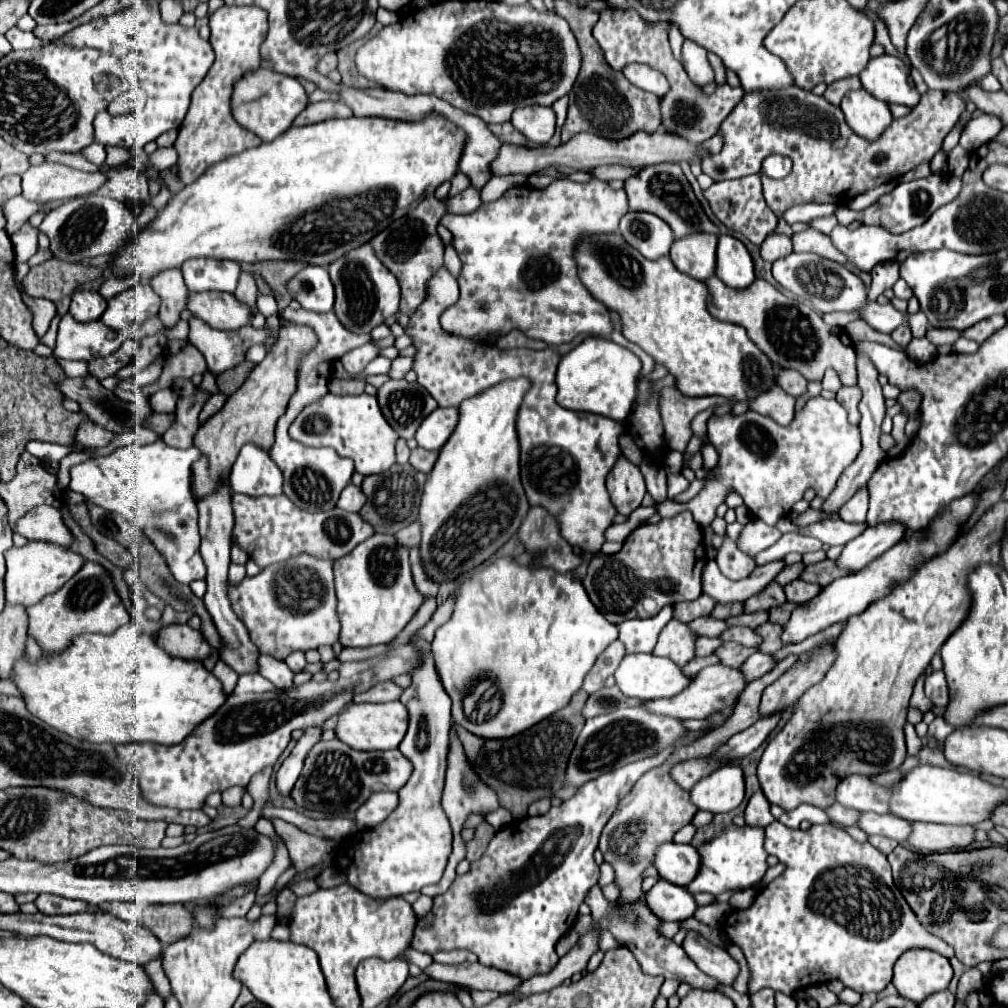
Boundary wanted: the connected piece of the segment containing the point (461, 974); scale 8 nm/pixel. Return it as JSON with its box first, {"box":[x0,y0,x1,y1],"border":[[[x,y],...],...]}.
{"box":[425,964,523,992],"border":[[[431,964],[425,974],[433,980],[461,984],[469,990],[497,990],[497,992],[511,992],[519,988],[523,982],[521,976],[511,976],[507,972],[499,972],[499,968],[487,968],[483,964],[459,964],[459,966],[445,966],[445,964]]]}

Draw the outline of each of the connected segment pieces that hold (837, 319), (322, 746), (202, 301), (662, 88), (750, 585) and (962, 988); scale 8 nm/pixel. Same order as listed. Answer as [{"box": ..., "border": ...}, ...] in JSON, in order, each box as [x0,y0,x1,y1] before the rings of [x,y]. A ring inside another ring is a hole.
[{"box":[823,312,861,328],"border":[[[833,312],[833,314],[825,314],[823,316],[825,324],[839,326],[839,328],[845,328],[849,322],[855,322],[855,320],[861,320],[859,312]]]},{"box":[291,740,413,816],"border":[[[319,740],[303,764],[303,772],[291,792],[295,804],[333,816],[351,816],[375,792],[399,792],[413,772],[411,762],[399,750],[359,752],[341,740]]]},{"box":[187,292,251,330],"border":[[[227,292],[189,294],[187,310],[217,330],[237,330],[251,322],[249,306]]]},{"box":[623,64,669,96],"border":[[[629,64],[629,66],[623,70],[623,74],[625,74],[625,78],[627,78],[631,84],[635,84],[637,88],[641,88],[641,90],[645,90],[645,92],[651,92],[651,94],[655,94],[655,96],[665,96],[665,94],[669,92],[669,82],[667,82],[667,78],[665,78],[661,72],[649,68],[649,66]]]},{"box":[701,560,785,604],"border":[[[709,560],[705,564],[703,576],[701,576],[701,580],[703,580],[703,592],[707,592],[719,604],[723,604],[723,602],[743,602],[743,600],[747,600],[747,598],[763,592],[763,588],[767,588],[767,584],[771,584],[775,580],[775,576],[783,568],[785,568],[783,560],[769,562],[765,566],[757,566],[755,572],[749,578],[731,582],[731,580],[727,580],[721,574],[717,562]]]},{"box":[957,968,983,1000],"border":[[[969,968],[961,980],[959,980],[959,988],[957,988],[957,1000],[965,1000],[967,994],[971,990],[979,990],[983,984],[983,974],[979,972],[979,968]]]}]

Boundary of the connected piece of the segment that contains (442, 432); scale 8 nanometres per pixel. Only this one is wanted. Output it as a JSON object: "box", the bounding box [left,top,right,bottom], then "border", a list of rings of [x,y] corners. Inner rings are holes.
{"box":[417,408,459,450],"border":[[[435,408],[417,430],[417,444],[425,450],[439,450],[453,434],[459,422],[457,408]]]}

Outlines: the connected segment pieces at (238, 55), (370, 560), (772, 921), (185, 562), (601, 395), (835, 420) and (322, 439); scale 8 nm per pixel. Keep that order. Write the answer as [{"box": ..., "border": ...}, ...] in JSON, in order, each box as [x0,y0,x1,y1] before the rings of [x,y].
[{"box":[175,6,267,184],"border":[[[221,6],[209,16],[209,44],[215,52],[215,62],[205,80],[195,88],[189,112],[175,140],[175,150],[179,154],[179,178],[185,184],[195,182],[209,166],[261,144],[257,134],[239,126],[231,116],[231,92],[233,84],[245,72],[259,68],[259,46],[265,40],[267,28],[267,12],[257,6]]]},{"box":[335,534,423,648],"border":[[[373,534],[351,550],[351,554],[335,560],[335,590],[339,600],[341,644],[345,648],[391,642],[423,604],[411,576],[407,548],[399,546],[397,540],[387,534]]]},{"box":[723,820,953,994],"border":[[[775,820],[765,828],[765,850],[783,862],[783,874],[763,888],[747,910],[737,910],[735,922],[733,912],[727,920],[723,920],[725,934],[743,950],[749,962],[751,994],[761,988],[791,994],[793,990],[803,990],[811,984],[825,984],[831,980],[841,980],[847,988],[859,994],[881,992],[893,978],[893,964],[909,948],[931,948],[945,958],[953,958],[953,948],[919,924],[915,912],[893,884],[887,858],[869,842],[855,842],[845,830],[831,824],[813,824],[809,830],[793,830]]]},{"box":[69,440,207,584],"border":[[[163,440],[145,444],[145,446],[129,444],[129,446],[117,448],[109,456],[91,458],[91,460],[85,460],[85,462],[73,466],[69,470],[69,476],[71,476],[69,490],[81,494],[87,502],[91,502],[95,506],[121,514],[131,524],[135,524],[135,528],[139,528],[155,544],[159,554],[163,554],[163,558],[169,564],[177,582],[189,584],[193,580],[205,580],[207,568],[203,564],[203,558],[199,556],[201,536],[199,536],[199,528],[197,528],[197,502],[191,492],[191,464],[195,460],[199,460],[199,456],[201,454],[195,446],[191,446],[187,450],[179,450],[179,448],[167,446]]]},{"box":[557,338,641,420],"border":[[[587,338],[567,352],[557,368],[557,402],[575,412],[593,412],[613,420],[625,420],[637,396],[635,380],[641,372],[641,360],[627,348],[609,338]]]},{"box":[659,396,861,528],"border":[[[821,396],[807,400],[807,404],[795,412],[789,426],[779,426],[769,416],[761,416],[753,410],[745,414],[723,414],[709,418],[709,442],[719,454],[717,466],[705,476],[705,486],[687,504],[675,504],[665,500],[659,504],[659,516],[675,516],[683,510],[691,510],[695,522],[707,528],[717,506],[725,502],[728,491],[734,490],[743,498],[751,514],[765,524],[775,526],[779,518],[787,516],[805,490],[813,488],[819,498],[827,498],[843,470],[855,462],[861,448],[859,428],[849,424],[847,412],[837,400],[825,400]]]},{"box":[289,394,399,476],"border":[[[327,394],[315,404],[309,404],[291,424],[289,434],[303,446],[329,446],[335,448],[339,456],[351,458],[355,470],[363,476],[379,474],[395,464],[395,442],[399,434],[383,418],[375,396],[335,396]]]}]

